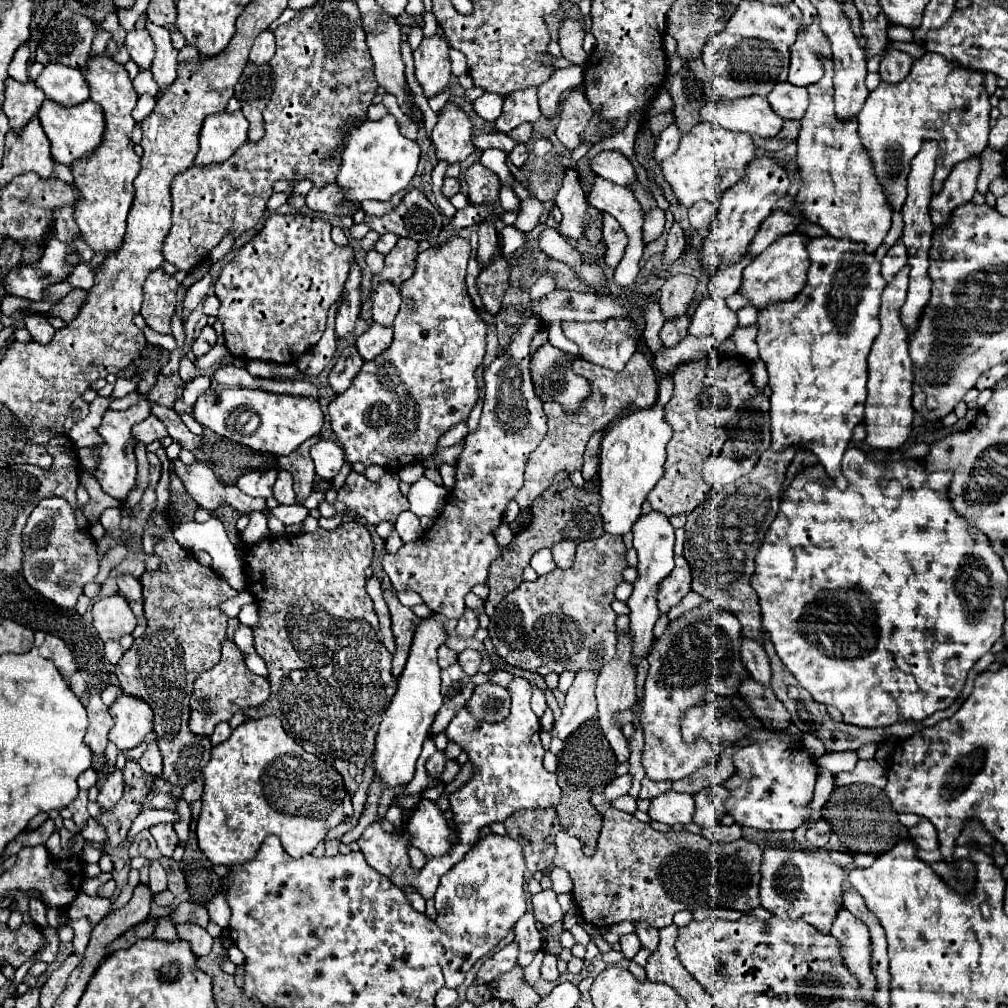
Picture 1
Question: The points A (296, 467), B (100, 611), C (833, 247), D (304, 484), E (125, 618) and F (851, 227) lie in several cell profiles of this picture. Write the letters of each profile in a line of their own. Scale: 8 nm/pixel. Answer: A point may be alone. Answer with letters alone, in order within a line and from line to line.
A D
B E
C
F

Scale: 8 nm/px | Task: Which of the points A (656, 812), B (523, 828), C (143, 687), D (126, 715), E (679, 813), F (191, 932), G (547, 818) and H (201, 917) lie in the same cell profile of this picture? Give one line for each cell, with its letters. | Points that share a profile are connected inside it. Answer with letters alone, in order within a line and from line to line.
A E
B G
C
D
F
H

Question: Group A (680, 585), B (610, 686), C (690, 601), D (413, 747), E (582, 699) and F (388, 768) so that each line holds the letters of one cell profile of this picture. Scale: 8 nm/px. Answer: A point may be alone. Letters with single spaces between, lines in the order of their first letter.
A
B
C
D F
E

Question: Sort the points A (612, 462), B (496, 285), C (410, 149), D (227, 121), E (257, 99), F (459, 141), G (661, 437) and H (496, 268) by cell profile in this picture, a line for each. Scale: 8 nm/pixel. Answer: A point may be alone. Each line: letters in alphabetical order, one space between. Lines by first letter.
A G
B H
C
D
E
F

